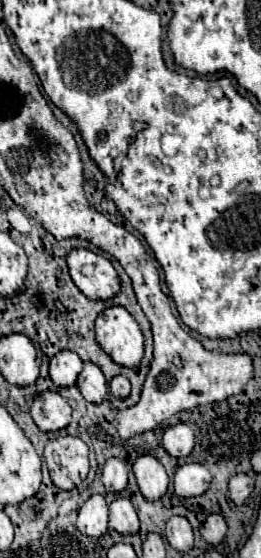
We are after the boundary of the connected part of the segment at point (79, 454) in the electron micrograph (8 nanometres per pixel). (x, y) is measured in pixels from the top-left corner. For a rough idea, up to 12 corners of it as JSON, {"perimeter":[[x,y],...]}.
{"perimeter":[[61,435],[45,445],[51,481],[75,489],[89,471],[89,447]]}

